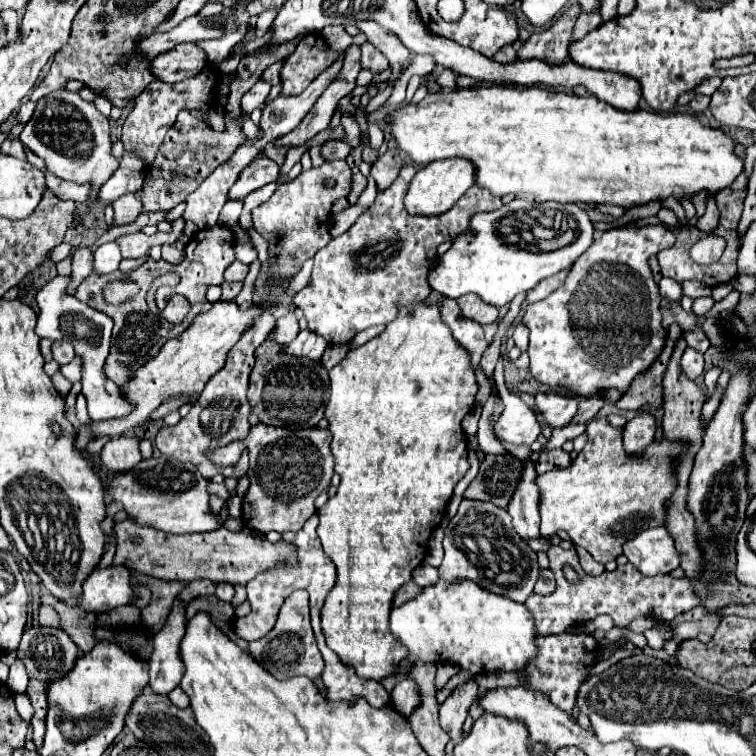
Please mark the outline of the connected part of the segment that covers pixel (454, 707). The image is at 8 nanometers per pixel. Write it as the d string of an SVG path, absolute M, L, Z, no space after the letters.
M468 679L466 683L458 685L452 691L452 695L440 705L440 725L454 743L463 740L462 723L468 715L470 705L476 699L478 699L478 683L476 679Z

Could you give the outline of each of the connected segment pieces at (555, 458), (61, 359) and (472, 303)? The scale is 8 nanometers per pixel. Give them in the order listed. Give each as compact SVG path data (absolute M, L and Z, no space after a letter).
M552 449L552 451L542 451L538 461L536 461L536 471L546 473L546 471L554 471L554 469L562 469L570 465L570 455L564 449Z
M54 341L52 343L52 357L58 365L64 365L64 363L70 363L74 359L74 349L72 349L72 343L68 341Z
M462 295L458 299L458 305L460 305L464 317L470 317L470 319L478 321L480 325L488 325L488 323L494 323L498 319L498 309L488 307L488 303L484 303L476 295Z

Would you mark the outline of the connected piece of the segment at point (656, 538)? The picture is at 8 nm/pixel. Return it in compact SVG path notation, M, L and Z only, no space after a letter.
M652 527L624 543L624 555L644 575L664 575L680 565L674 539L664 527Z

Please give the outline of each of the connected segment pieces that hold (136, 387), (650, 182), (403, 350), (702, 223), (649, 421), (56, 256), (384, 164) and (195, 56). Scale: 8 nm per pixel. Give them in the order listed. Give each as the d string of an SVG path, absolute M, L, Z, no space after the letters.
M216 301L212 303L212 309L198 315L194 323L178 337L166 341L156 357L134 369L124 383L122 391L126 399L132 403L134 411L126 415L124 419L106 419L106 421L90 421L84 425L92 431L94 439L100 439L104 435L118 437L118 435L130 435L136 427L144 427L150 423L152 411L156 411L166 399L180 393L200 393L204 389L204 383L210 375L214 375L218 369L224 367L226 355L232 349L232 345L240 339L240 335L252 325L254 317L260 315L260 309L266 307L266 303L254 303L250 309L240 311L234 301Z
M494 85L494 87L472 87L472 89L456 89L456 91L438 91L438 93L428 93L422 101L418 103L406 103L392 111L386 121L384 121L384 131L396 141L396 149L406 153L414 165L426 165L436 159L448 159L448 157L464 157L472 161L476 169L476 185L488 189L492 195L504 197L508 193L524 193L534 197L534 203L546 203L546 201L556 201L556 203L612 203L620 207L632 207L632 205L644 205L654 199L666 199L670 195L682 199L692 197L694 193L706 189L710 195L716 195L718 191L726 189L732 185L732 181L742 173L742 161L734 155L734 141L724 135L718 129L704 127L696 117L684 115L684 113L654 113L654 111L632 111L624 113L614 107L610 107L604 101L598 101L594 95L584 95L578 97L574 93L564 93L564 91L548 91L542 87L514 87L514 85Z
M420 301L420 303L412 303L412 305L404 305L398 311L398 317L394 321L390 321L386 325L386 329L370 339L368 343L350 349L348 355L328 371L330 375L330 401L328 407L324 411L324 417L328 419L328 431L332 433L332 455L334 455L334 471L340 475L340 485L338 485L338 493L334 497L328 499L328 503L318 511L320 517L320 525L318 525L318 537L322 541L324 551L330 555L330 559L334 561L336 569L338 569L338 579L334 589L330 591L330 595L326 597L326 603L322 607L322 629L326 635L326 643L328 647L340 655L340 659L348 665L352 665L356 669L356 673L364 679L384 679L386 675L392 673L394 665L398 665L408 651L404 647L400 647L400 643L396 643L396 639L390 635L388 631L388 615L390 615L390 607L392 607L392 597L394 591L408 583L412 579L412 571L424 561L426 551L428 551L428 539L430 539L430 531L444 519L446 515L446 507L448 501L454 493L456 483L466 475L466 471L470 469L468 463L468 453L466 453L466 435L462 433L462 419L468 415L468 411L472 411L474 403L476 403L476 393L478 393L478 383L474 377L474 371L470 367L470 359L468 359L468 351L464 351L464 347L460 347L456 343L456 339L452 339L452 331L448 331L448 325L444 323L444 319L440 319L440 303L428 303L428 301Z
M706 199L706 211L704 215L698 219L696 227L702 229L702 231L714 231L718 225L718 207L716 207L716 201L714 199Z
M636 415L624 427L624 451L628 451L630 455L642 455L654 443L654 431L656 423L652 415Z
M60 243L60 245L56 245L56 247L52 249L50 259L52 259L54 263L58 263L58 261L66 259L70 253L72 253L72 245L68 245L68 243Z
M388 149L370 169L370 175L374 177L378 189L386 189L388 185L392 185L392 181L398 177L402 167L402 157L400 151L396 149Z
M182 43L176 49L152 59L150 71L156 79L164 83L176 83L200 73L206 63L208 59L202 49L198 49L194 43Z

